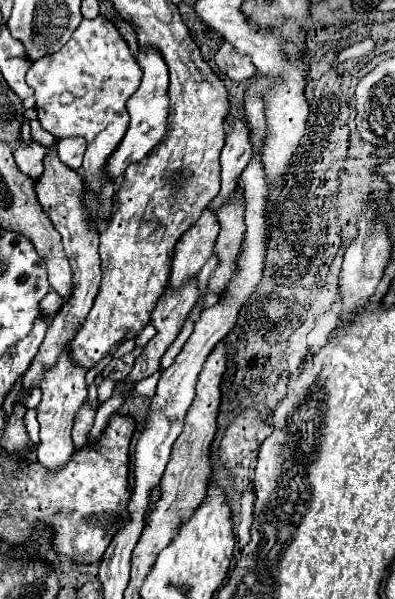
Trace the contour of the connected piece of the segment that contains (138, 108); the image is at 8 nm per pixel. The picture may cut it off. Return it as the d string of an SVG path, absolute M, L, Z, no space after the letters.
M139 48L137 62L141 66L143 78L141 78L141 84L135 90L135 94L127 100L127 112L131 116L131 124L129 124L129 130L127 130L123 142L111 154L111 160L107 160L107 174L113 180L123 176L125 168L131 162L143 160L143 156L147 156L151 152L151 148L155 148L155 144L159 144L159 140L165 136L165 126L167 126L167 84L169 84L167 64L163 62L161 52L155 50L155 48Z

